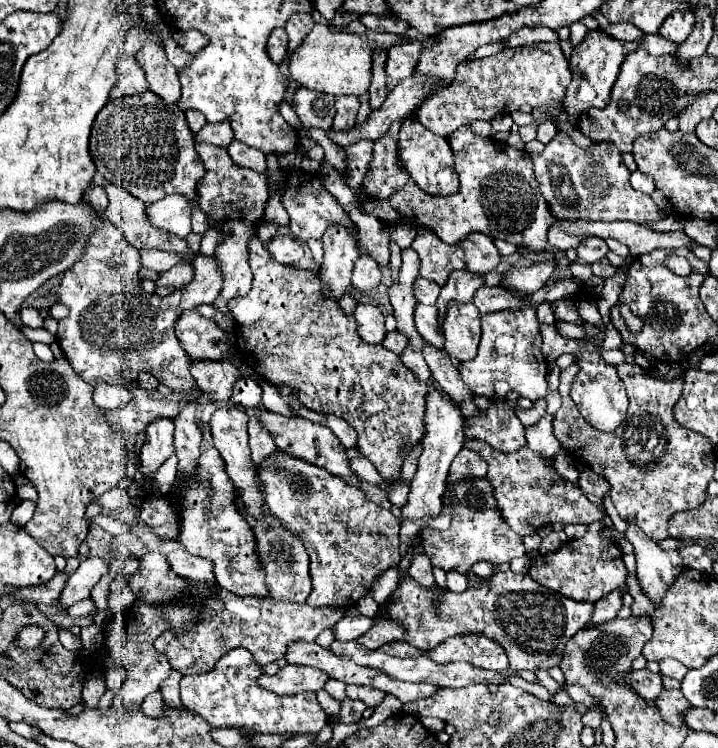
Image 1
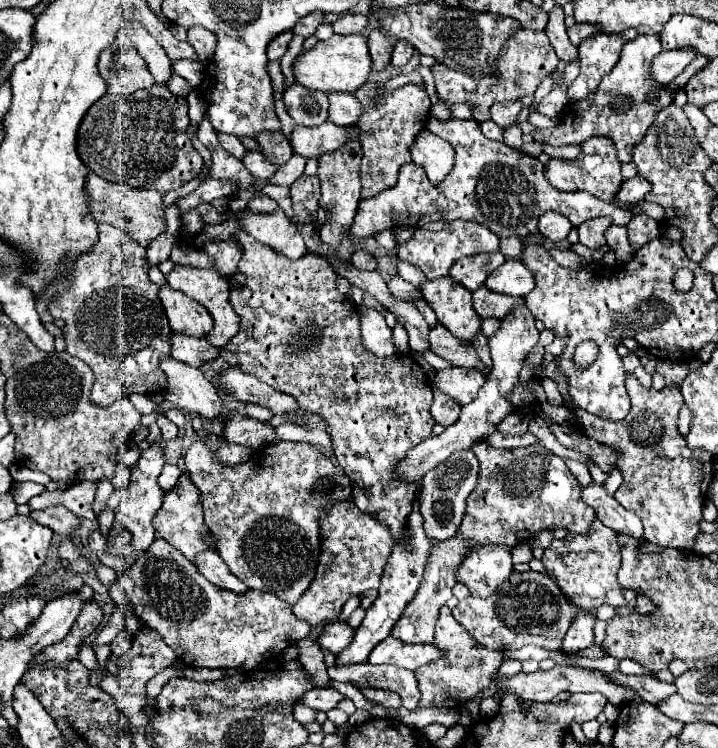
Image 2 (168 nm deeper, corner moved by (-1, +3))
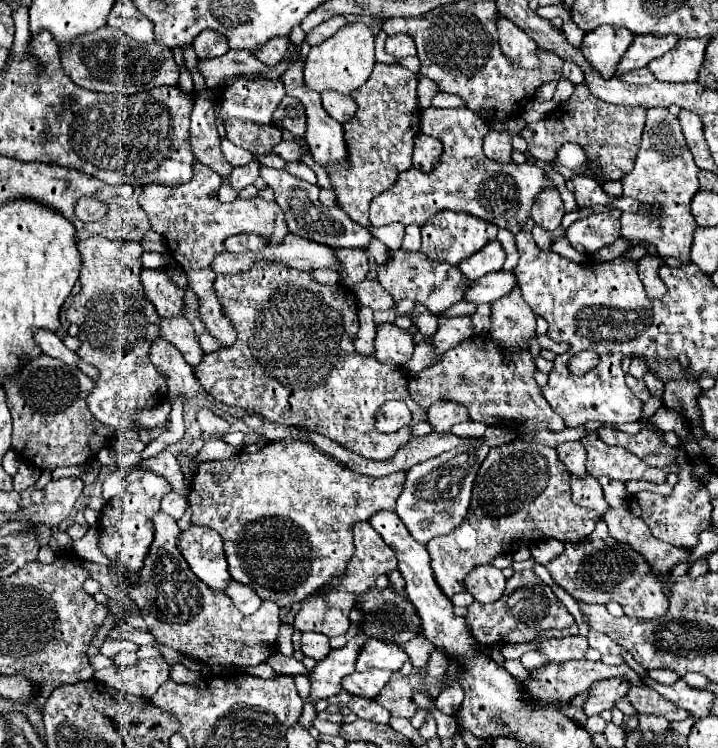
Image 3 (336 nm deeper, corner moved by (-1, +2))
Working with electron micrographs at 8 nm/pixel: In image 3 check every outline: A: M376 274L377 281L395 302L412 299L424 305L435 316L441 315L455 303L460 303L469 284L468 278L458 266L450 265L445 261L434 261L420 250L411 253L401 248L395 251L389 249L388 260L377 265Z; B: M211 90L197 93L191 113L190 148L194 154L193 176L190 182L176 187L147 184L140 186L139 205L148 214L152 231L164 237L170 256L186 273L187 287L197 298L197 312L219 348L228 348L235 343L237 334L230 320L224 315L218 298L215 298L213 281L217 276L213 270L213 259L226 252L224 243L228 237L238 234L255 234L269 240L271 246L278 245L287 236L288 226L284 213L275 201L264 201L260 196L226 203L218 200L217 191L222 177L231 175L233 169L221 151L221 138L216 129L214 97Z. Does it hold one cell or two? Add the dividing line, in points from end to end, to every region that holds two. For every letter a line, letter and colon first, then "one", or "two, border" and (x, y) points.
A: one
B: two, border (195, 162), (205, 164), (220, 178)

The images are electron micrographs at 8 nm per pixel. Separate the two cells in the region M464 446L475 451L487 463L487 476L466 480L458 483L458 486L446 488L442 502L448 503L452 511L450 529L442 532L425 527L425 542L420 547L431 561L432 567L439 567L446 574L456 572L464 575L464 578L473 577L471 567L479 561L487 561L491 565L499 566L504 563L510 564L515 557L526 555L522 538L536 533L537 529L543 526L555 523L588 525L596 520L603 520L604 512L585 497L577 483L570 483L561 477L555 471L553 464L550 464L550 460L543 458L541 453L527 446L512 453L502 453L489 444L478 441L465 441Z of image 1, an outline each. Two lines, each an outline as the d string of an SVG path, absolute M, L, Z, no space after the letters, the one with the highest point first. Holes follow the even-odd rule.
M465 441L464 446L475 451L487 463L486 478L492 485L497 509L508 528L520 538L555 523L588 525L603 520L604 512L585 497L577 483L570 483L561 477L550 460L543 458L541 453L527 446L512 453L502 453L478 441Z
M487 478L466 480L458 483L458 486L446 488L442 502L448 503L452 511L450 529L442 532L425 527L425 542L420 547L431 561L432 567L439 567L446 574L456 572L468 578L473 577L471 567L479 561L499 566L510 564L515 557L526 555L520 535L516 535L503 521L496 506L492 485Z

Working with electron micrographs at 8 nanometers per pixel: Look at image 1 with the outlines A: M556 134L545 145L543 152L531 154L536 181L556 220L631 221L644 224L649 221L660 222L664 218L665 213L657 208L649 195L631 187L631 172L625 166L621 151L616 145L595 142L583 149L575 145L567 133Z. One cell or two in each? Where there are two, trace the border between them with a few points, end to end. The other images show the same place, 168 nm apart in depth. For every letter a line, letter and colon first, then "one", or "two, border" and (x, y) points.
A: one

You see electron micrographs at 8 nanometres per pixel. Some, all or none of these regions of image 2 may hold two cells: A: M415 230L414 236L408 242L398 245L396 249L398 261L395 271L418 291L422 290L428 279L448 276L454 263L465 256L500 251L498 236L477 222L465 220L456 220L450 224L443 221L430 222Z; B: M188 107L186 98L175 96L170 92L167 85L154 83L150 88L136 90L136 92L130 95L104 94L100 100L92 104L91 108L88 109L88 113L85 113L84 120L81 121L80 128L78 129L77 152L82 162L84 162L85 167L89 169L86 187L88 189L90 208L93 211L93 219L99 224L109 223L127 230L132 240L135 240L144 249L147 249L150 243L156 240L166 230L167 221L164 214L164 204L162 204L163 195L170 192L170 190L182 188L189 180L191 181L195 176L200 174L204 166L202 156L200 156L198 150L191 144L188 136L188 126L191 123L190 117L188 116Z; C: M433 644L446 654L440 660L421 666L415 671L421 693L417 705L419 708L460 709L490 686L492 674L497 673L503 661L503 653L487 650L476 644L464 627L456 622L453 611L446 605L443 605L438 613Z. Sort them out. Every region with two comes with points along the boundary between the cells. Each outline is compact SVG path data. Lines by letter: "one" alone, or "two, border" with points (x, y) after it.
A: two, border (398, 260), (401, 259), (415, 265), (428, 278)
B: two, border (89, 171), (91, 170), (105, 179), (120, 181), (135, 188), (155, 189), (162, 195)
C: one

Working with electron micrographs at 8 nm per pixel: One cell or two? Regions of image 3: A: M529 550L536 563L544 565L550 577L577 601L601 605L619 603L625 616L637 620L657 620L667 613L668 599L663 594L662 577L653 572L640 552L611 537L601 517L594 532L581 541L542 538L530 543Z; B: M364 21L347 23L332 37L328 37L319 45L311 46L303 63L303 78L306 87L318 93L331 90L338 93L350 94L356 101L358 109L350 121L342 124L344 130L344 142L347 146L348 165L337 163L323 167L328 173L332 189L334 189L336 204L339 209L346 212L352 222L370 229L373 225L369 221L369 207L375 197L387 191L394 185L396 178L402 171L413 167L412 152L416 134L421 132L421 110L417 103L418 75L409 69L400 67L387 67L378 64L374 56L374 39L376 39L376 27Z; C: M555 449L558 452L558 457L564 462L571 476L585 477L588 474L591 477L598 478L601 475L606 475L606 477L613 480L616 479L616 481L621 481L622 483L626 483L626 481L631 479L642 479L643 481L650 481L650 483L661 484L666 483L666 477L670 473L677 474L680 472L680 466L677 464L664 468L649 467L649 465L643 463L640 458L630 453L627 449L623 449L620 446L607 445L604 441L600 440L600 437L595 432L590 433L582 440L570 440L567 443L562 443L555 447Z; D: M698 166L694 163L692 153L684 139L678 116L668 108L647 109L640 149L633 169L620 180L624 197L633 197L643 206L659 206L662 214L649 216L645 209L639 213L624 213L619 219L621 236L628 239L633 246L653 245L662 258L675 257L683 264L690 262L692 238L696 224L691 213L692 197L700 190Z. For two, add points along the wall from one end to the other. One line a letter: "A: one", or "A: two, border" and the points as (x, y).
A: two, border (564, 542), (562, 551), (544, 565)
B: two, border (377, 63), (372, 68), (367, 79), (348, 93)
C: two, border (581, 440), (580, 442), (586, 451), (584, 461), (586, 473)
D: one

